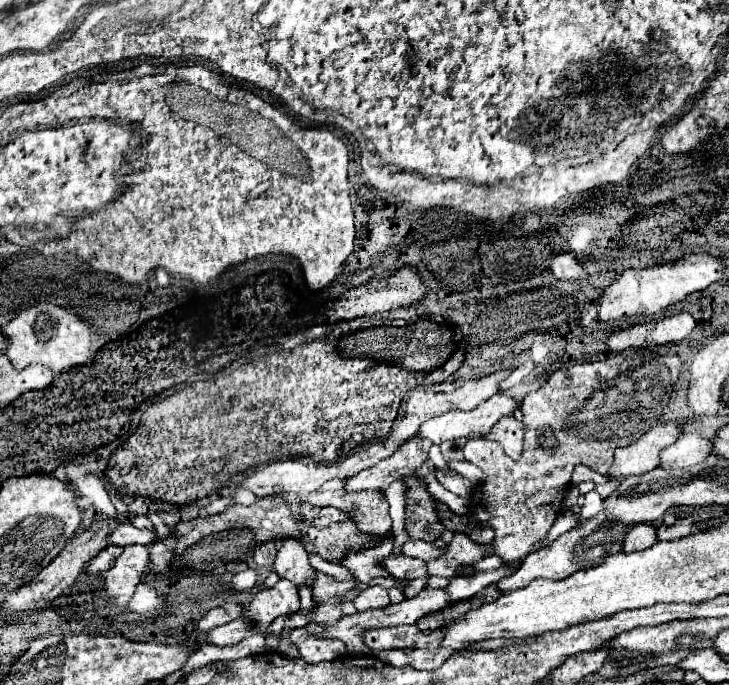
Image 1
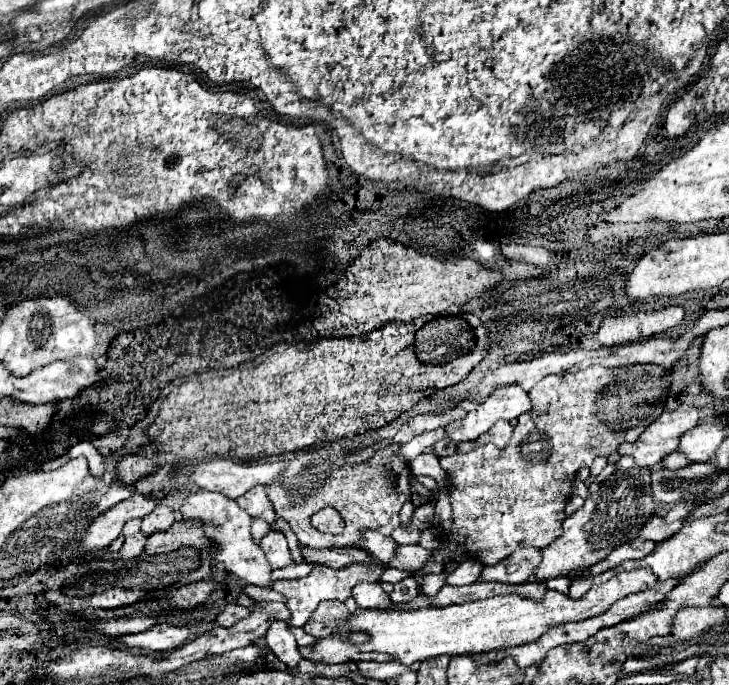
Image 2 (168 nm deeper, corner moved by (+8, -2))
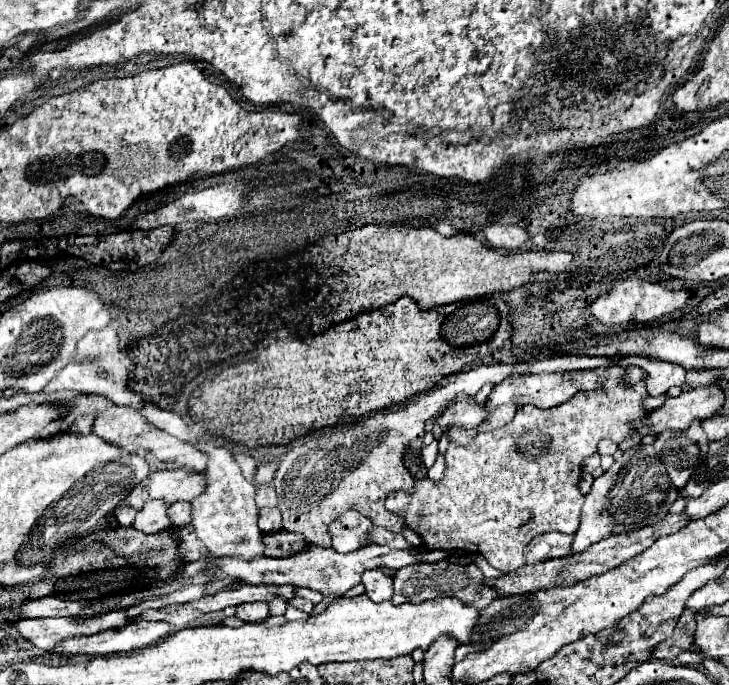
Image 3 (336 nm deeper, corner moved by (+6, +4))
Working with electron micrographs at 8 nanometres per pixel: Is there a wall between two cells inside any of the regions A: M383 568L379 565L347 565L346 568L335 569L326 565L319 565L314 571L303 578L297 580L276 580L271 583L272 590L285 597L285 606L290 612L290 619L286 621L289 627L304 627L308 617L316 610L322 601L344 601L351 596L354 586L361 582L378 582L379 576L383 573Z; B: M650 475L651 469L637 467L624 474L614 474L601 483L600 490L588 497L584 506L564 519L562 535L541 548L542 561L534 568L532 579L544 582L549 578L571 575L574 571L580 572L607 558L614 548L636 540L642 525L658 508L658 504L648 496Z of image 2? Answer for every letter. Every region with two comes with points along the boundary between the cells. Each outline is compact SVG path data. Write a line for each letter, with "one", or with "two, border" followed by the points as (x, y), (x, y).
A: one
B: one

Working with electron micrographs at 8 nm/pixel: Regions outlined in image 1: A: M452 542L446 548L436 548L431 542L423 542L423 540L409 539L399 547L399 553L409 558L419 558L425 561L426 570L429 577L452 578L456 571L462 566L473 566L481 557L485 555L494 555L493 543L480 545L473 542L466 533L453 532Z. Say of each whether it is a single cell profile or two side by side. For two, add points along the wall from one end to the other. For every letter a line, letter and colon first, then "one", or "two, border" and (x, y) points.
A: two, border (445, 548), (436, 557), (425, 561)

